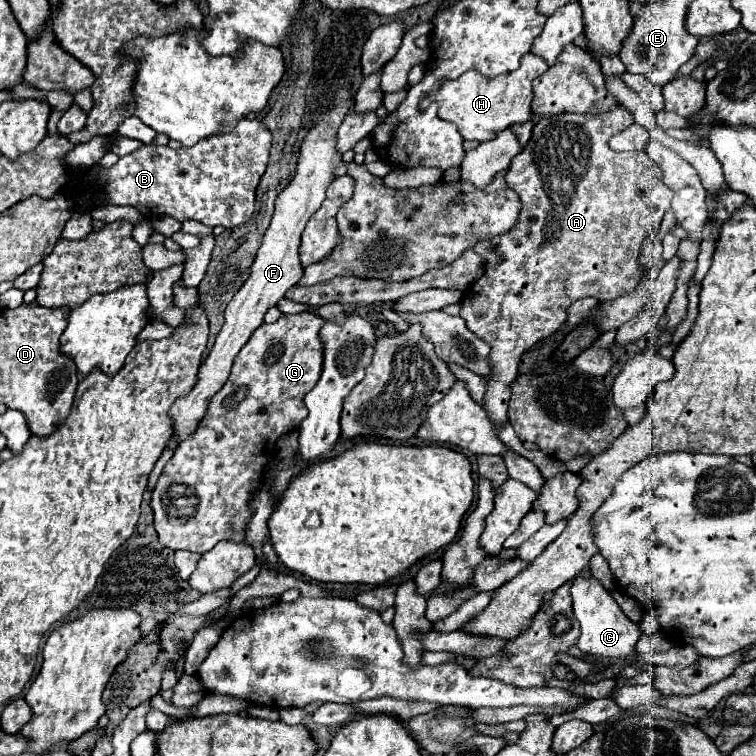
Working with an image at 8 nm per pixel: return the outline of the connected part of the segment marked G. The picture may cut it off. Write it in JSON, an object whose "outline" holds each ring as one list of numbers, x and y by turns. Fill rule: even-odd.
{"outline":[[314,313,282,315,276,323,264,323,258,327,250,341,240,349,234,359,230,379,212,397,210,407,196,431,188,435,174,451,172,459,162,469,162,475,152,491,154,527,164,547,174,551,186,549,194,553,210,551,218,541,244,541,246,519,250,519,250,491,258,483,258,471,270,463,276,455,274,443,280,435,298,429,298,423,306,417,304,395,320,379,322,371,322,345,318,331,324,319]]}

